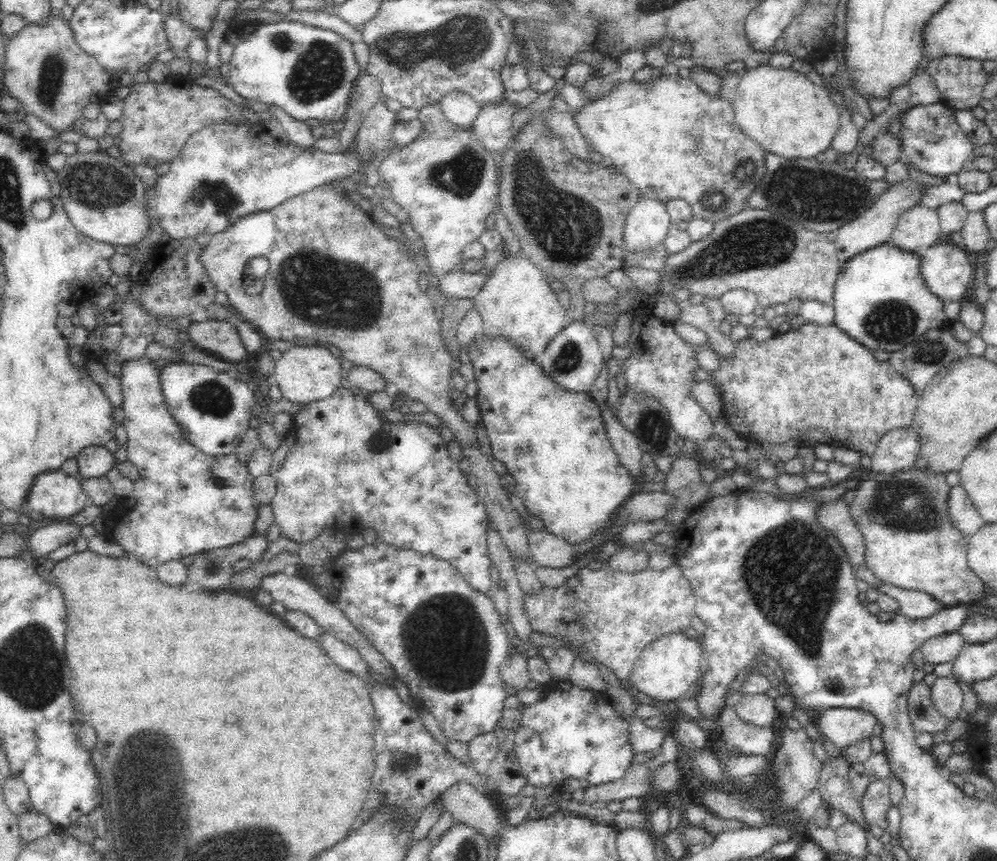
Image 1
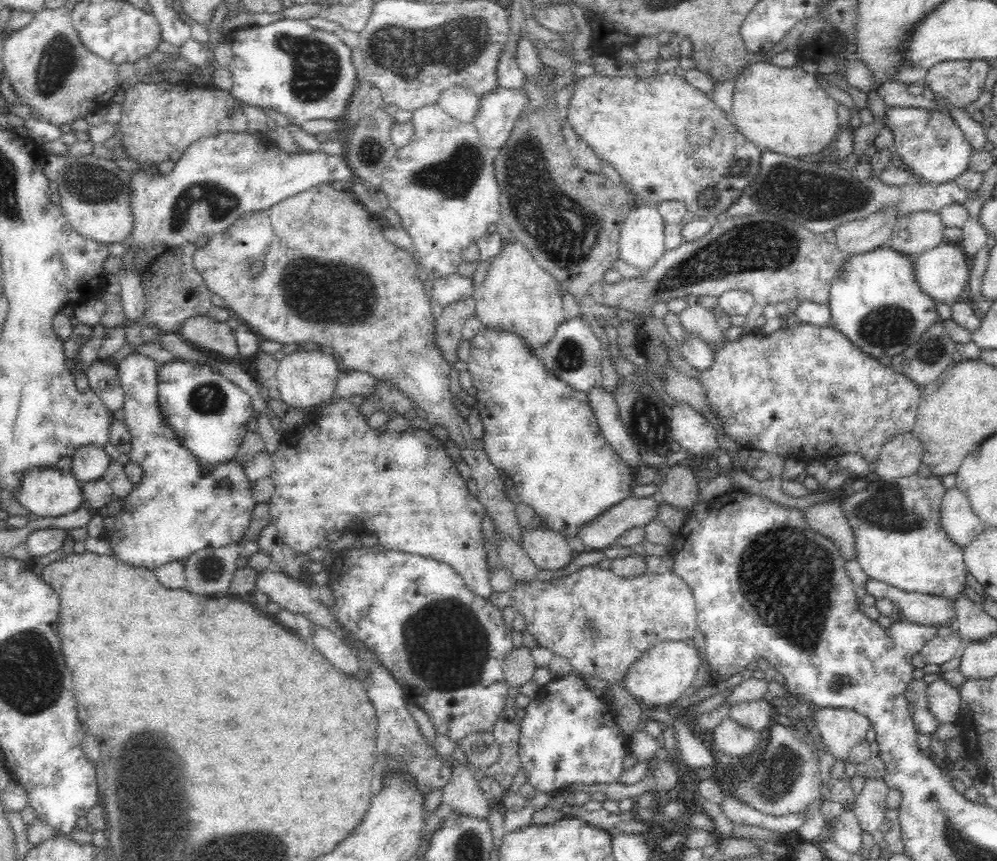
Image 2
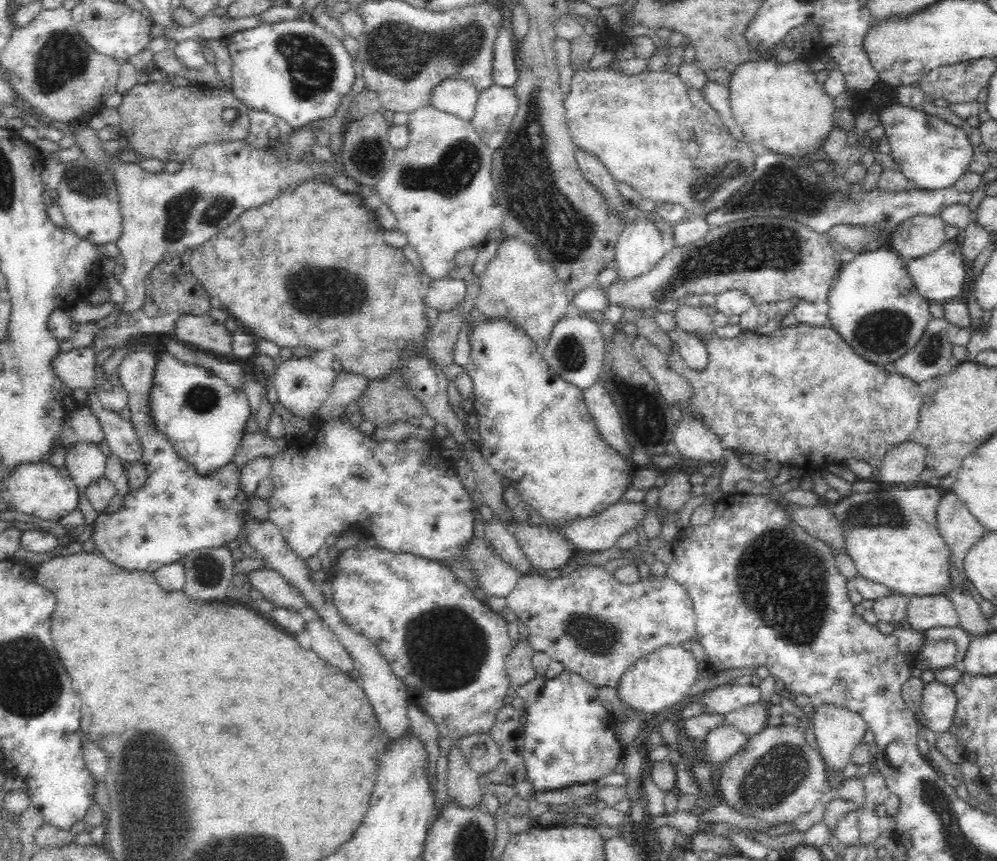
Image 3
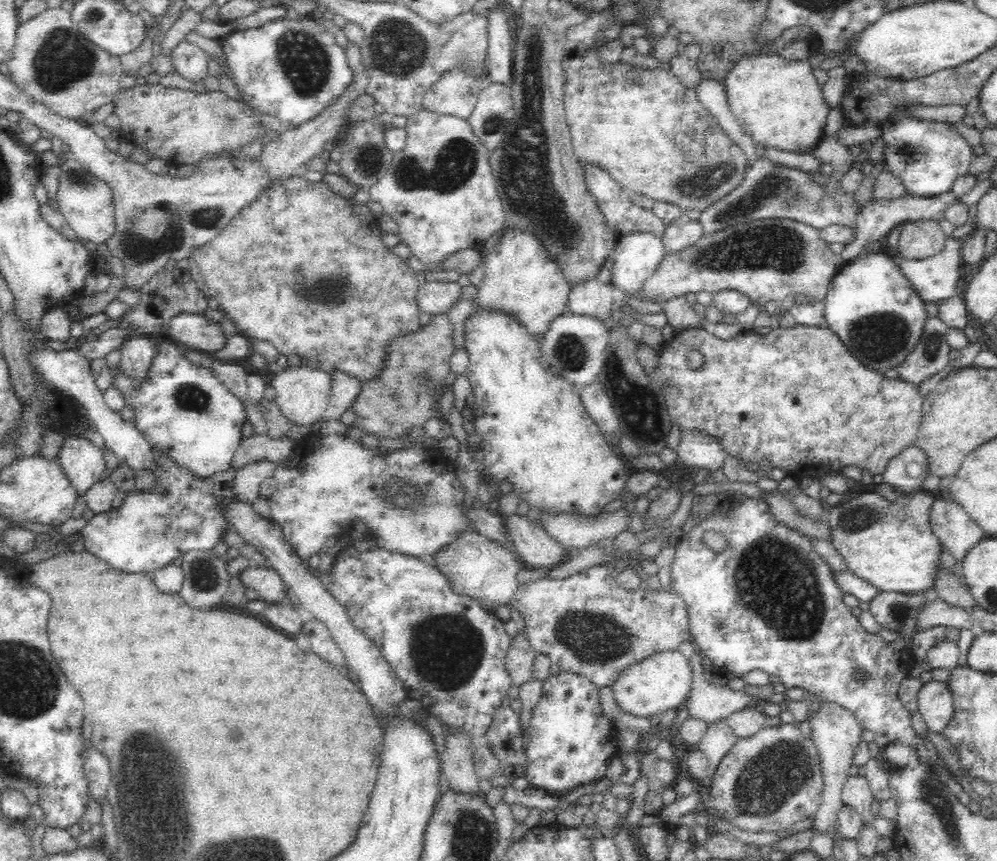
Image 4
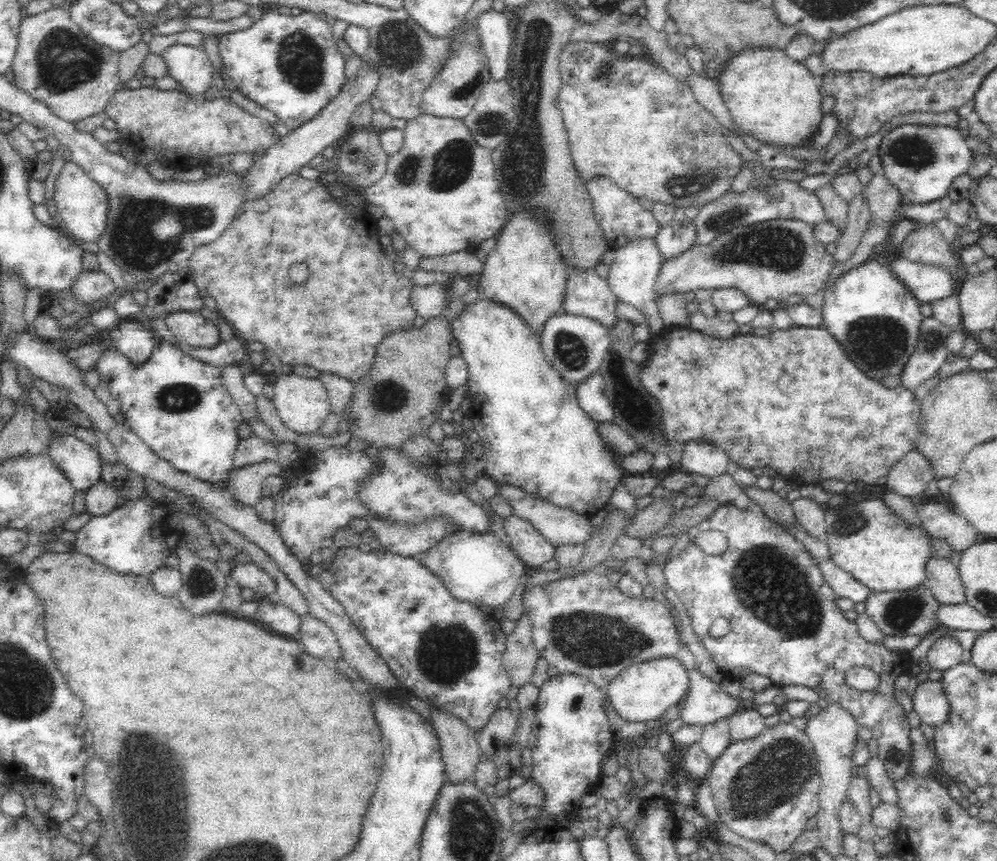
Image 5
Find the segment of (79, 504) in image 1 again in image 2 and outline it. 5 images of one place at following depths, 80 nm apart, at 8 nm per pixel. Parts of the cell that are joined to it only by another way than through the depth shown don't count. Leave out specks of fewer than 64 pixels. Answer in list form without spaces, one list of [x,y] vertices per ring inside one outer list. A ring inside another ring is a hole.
[[[43,469],[42,471],[31,471],[25,477],[21,492],[16,500],[30,513],[40,518],[52,518],[71,514],[84,505],[84,494],[81,483],[73,476],[71,471]]]

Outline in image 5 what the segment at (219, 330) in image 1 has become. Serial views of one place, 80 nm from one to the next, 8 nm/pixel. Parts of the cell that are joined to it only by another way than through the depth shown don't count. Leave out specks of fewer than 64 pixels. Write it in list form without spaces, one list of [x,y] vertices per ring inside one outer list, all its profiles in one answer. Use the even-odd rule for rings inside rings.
[[[172,312],[164,318],[164,322],[177,342],[194,348],[214,348],[218,342],[222,342],[215,320],[206,319],[200,313]]]

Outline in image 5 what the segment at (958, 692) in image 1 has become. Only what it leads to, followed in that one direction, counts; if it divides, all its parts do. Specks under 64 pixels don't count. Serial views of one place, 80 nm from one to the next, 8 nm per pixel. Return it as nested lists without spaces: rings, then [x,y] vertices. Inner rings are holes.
[[[942,681],[921,682],[914,693],[914,708],[924,725],[938,728],[950,716],[950,703]]]

